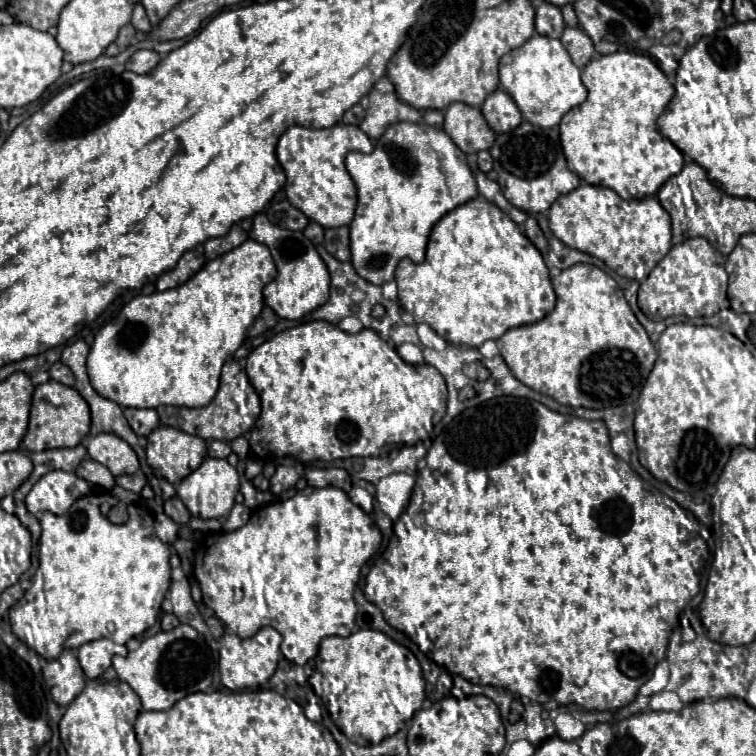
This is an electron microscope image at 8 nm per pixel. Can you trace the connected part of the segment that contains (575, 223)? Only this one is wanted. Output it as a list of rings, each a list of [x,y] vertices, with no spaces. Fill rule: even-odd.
[[[581,184],[551,204],[549,228],[569,248],[597,256],[619,276],[633,280],[645,280],[671,248],[671,218],[659,200],[623,200],[611,188],[591,184]]]

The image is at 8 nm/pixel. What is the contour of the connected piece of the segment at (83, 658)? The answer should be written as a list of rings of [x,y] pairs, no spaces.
[[[101,638],[101,640],[93,640],[93,642],[83,644],[77,652],[77,658],[79,658],[86,678],[99,678],[111,666],[113,654],[125,656],[127,648],[115,644],[109,638]]]

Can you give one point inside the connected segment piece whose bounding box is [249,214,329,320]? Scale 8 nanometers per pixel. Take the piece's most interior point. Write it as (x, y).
(302, 284)

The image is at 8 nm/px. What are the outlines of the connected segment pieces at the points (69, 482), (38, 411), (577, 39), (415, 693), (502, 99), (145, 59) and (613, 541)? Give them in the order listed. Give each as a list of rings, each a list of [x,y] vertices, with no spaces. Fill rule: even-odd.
[[[53,470],[47,472],[27,494],[25,504],[31,514],[39,512],[53,512],[53,514],[65,514],[71,504],[89,494],[89,484],[75,476],[73,472],[63,472],[63,470]]]
[[[55,380],[35,386],[31,400],[31,418],[25,438],[19,444],[19,450],[39,452],[47,448],[73,448],[89,434],[89,404],[81,398],[75,388],[63,386]]]
[[[567,26],[561,36],[561,44],[567,48],[569,56],[573,58],[575,66],[579,66],[579,68],[585,68],[585,64],[593,56],[593,42],[579,26],[575,26],[575,28]]]
[[[359,630],[347,638],[329,636],[321,642],[319,654],[314,661],[314,672],[308,682],[321,700],[327,700],[326,709],[331,719],[355,744],[379,744],[381,740],[399,732],[405,726],[405,722],[409,722],[413,714],[423,706],[425,680],[417,658],[411,650],[399,646],[379,630]]]
[[[497,88],[483,104],[481,108],[485,120],[489,122],[491,130],[497,134],[503,132],[511,132],[513,128],[517,128],[521,124],[521,112],[515,104],[515,100],[501,88]]]
[[[137,50],[131,60],[125,64],[127,70],[135,72],[135,74],[147,74],[149,70],[153,70],[159,64],[161,56],[155,50]]]
[[[501,396],[469,408],[469,412],[461,412],[433,440],[425,456],[427,466],[419,470],[415,480],[407,512],[395,522],[387,550],[369,570],[365,598],[383,612],[389,626],[413,638],[423,654],[445,666],[447,672],[459,674],[473,684],[501,686],[539,704],[555,700],[559,704],[577,704],[585,710],[617,710],[627,706],[653,676],[657,662],[665,658],[673,630],[671,624],[678,622],[687,602],[699,592],[699,571],[710,551],[699,536],[697,518],[667,495],[650,491],[651,484],[639,478],[625,460],[615,456],[609,442],[609,430],[603,420],[563,416],[527,398]]]

